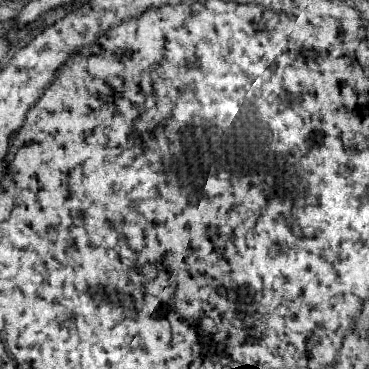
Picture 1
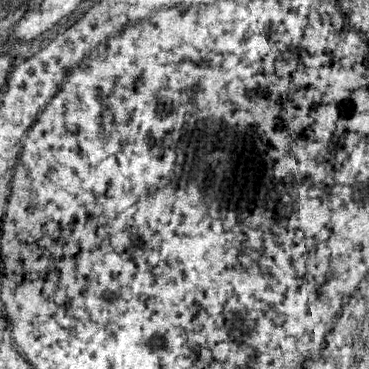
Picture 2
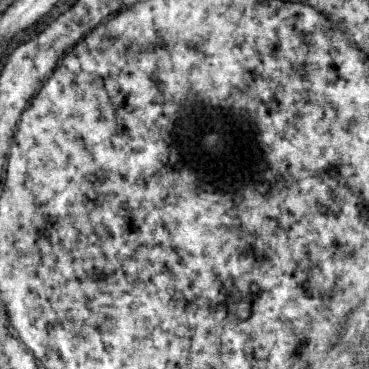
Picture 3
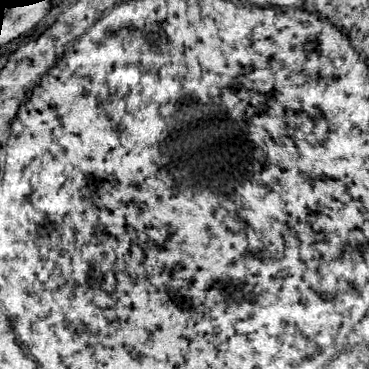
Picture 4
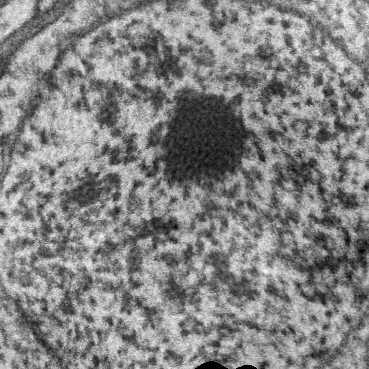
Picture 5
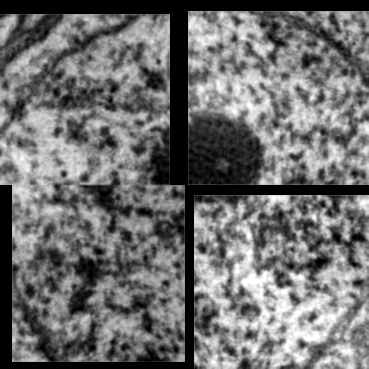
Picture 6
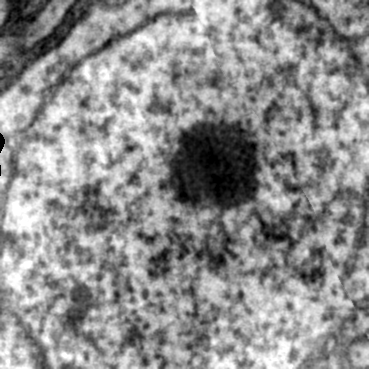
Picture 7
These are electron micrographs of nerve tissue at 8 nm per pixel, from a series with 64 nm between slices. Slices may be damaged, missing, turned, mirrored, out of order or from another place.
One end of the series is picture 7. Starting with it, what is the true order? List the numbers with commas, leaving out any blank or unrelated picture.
7, 6, 5, 4, 3, 2, 1

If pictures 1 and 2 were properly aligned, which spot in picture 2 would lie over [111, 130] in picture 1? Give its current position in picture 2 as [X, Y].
[125, 132]

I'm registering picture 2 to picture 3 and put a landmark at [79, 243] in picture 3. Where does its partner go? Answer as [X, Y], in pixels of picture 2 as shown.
[84, 260]

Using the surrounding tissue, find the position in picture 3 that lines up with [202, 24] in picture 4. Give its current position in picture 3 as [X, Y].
[209, 21]

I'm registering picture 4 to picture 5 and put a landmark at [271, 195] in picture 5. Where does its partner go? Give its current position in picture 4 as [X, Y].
[278, 199]

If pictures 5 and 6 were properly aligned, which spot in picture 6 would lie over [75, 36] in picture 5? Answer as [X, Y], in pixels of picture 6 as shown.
[66, 48]

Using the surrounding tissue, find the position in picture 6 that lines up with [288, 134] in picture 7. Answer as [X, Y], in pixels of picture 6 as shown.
[299, 159]

